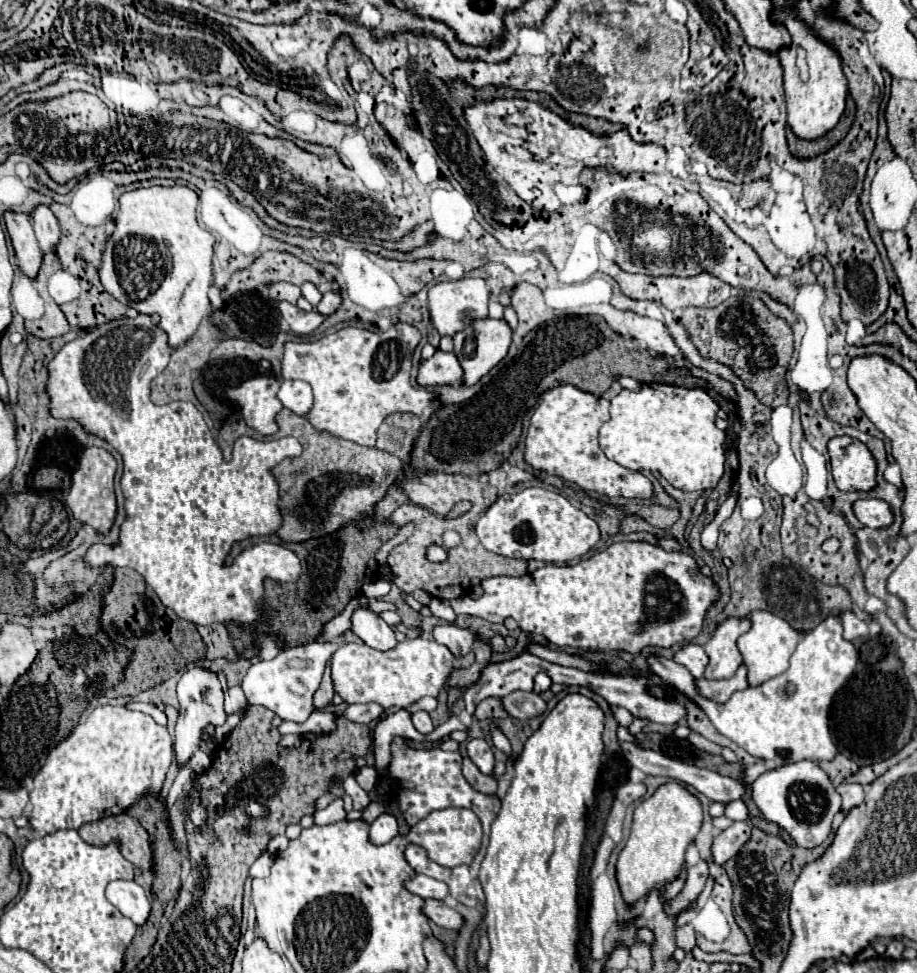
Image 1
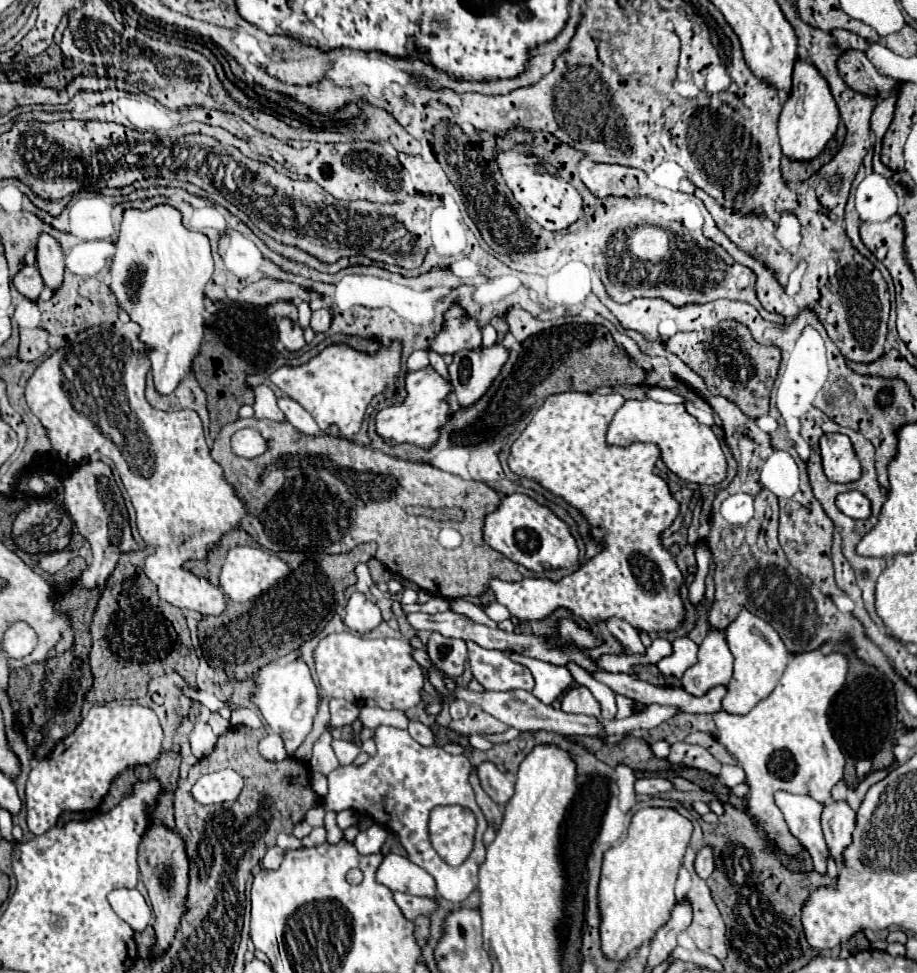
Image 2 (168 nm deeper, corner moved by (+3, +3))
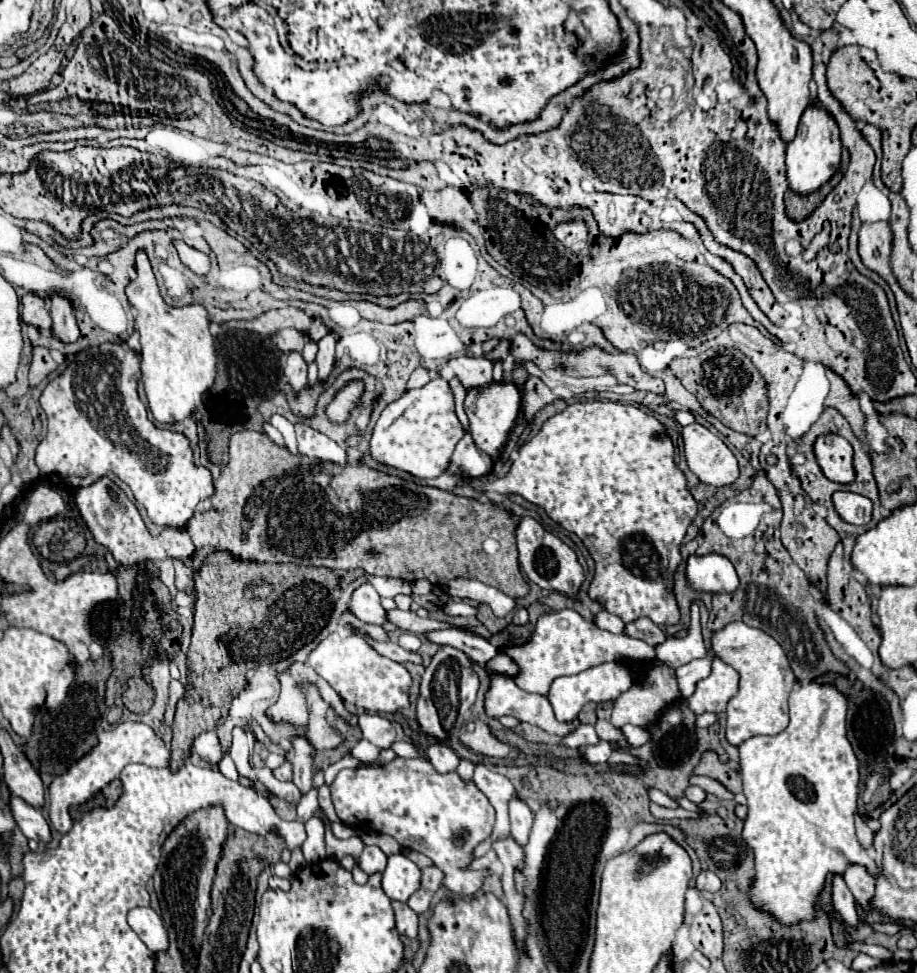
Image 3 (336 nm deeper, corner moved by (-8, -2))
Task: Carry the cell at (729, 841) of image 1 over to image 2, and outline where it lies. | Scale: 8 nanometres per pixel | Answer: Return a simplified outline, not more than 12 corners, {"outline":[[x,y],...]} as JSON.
{"outline":[[707,845],[697,853],[695,869],[707,879],[713,873],[715,855]]}

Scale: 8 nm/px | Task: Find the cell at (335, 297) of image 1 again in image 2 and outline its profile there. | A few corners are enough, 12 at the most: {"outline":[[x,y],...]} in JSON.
{"outline":[[327,307],[313,311],[311,327],[315,333],[327,331],[331,311]]}

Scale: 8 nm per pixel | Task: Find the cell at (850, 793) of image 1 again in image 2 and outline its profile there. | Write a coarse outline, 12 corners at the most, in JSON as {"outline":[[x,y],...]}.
{"outline":[[831,801],[821,817],[829,853],[841,863],[851,843],[855,811]]}

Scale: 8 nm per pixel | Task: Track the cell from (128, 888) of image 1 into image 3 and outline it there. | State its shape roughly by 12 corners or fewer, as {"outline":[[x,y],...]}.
{"outline":[[152,908],[130,910],[128,924],[152,952],[168,932]]}

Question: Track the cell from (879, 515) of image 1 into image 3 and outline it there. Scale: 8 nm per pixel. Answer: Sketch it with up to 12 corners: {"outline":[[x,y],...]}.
{"outline":[[852,492],[832,494],[834,510],[848,524],[868,524],[872,502]]}

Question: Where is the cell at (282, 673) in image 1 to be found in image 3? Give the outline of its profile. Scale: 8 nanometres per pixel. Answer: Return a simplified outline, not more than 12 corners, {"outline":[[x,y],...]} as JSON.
{"outline":[[294,738],[288,754],[300,794],[312,788],[314,750],[306,738]]}

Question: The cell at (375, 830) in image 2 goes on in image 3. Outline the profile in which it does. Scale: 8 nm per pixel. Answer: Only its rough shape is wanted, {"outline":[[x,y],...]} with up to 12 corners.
{"outline":[[366,846],[358,866],[370,876],[384,872],[386,854],[376,846]]}

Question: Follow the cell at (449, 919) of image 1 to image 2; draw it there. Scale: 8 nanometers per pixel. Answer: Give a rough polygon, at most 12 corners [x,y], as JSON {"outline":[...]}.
{"outline":[[395,893],[395,903],[407,919],[431,915],[437,901]]}

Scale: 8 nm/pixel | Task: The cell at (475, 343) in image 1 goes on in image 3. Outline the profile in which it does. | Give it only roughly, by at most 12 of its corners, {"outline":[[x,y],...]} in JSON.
{"outline":[[510,382],[468,390],[474,444],[498,458],[520,414]]}

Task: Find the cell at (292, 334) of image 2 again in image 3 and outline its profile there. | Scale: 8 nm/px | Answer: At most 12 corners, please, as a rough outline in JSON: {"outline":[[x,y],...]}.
{"outline":[[290,352],[284,360],[284,376],[298,394],[306,386],[306,362]]}

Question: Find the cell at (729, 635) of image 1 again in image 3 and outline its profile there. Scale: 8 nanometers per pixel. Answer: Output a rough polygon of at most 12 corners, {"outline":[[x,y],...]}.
{"outline":[[720,658],[698,682],[688,708],[722,714],[738,692],[738,672]]}

